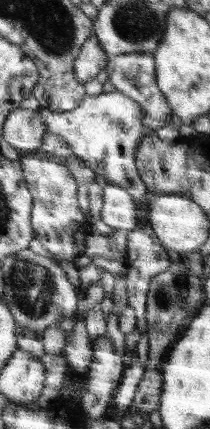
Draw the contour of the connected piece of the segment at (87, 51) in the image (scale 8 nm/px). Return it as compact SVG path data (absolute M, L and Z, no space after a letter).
M93 30L91 37L87 40L87 45L82 47L82 53L75 61L76 79L82 83L94 79L107 64L106 51L96 39L96 33Z

